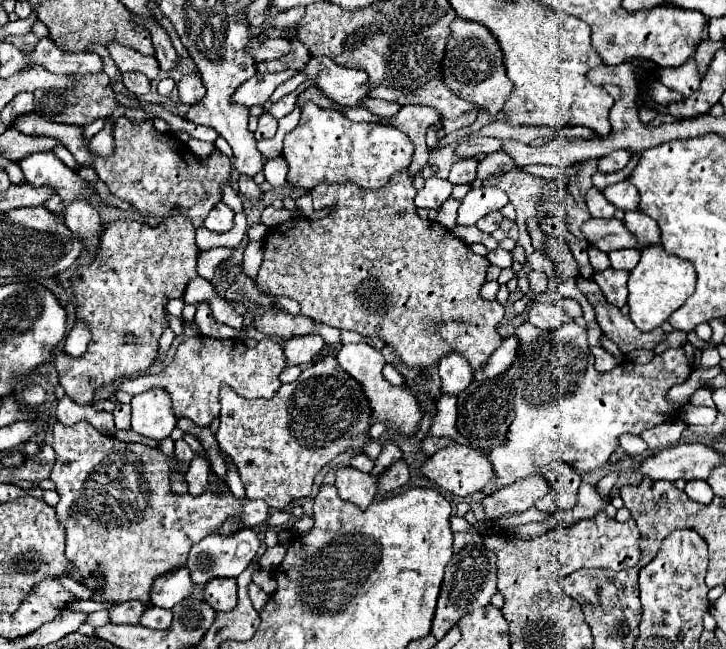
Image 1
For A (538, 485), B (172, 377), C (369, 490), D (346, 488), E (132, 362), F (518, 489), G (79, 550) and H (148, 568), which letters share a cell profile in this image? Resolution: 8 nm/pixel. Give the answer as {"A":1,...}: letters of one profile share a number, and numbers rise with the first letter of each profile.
{"A":1,"B":2,"C":3,"D":3,"E":4,"F":1,"G":5,"H":5}

